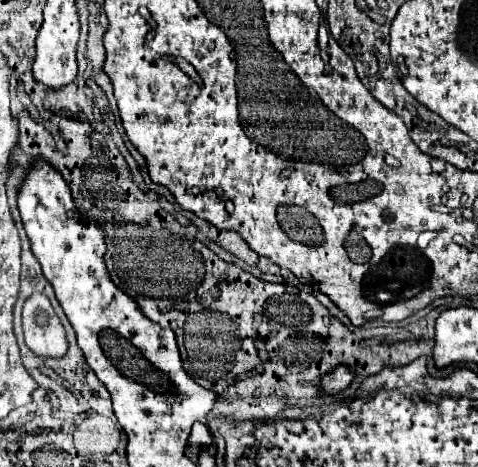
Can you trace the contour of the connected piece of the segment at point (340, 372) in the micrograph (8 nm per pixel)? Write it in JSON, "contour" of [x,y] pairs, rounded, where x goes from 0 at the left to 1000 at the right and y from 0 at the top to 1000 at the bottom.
{"contour":[[[709,784],[697,801],[688,801],[688,805],[676,809],[672,827],[676,827],[684,839],[697,839],[697,844],[701,844],[701,839],[726,831],[726,827],[734,822],[734,814],[738,814],[738,797],[734,797],[726,784]]]}

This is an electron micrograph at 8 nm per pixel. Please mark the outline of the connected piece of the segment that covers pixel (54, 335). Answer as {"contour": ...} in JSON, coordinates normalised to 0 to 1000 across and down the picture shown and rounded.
{"contour":[[[65,630],[48,655],[52,737],[82,762],[123,767],[140,754],[136,702],[128,698],[103,638]]]}

